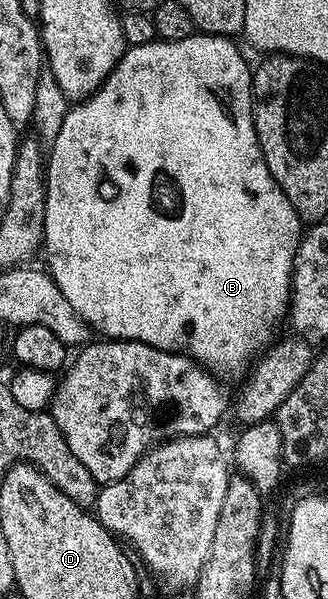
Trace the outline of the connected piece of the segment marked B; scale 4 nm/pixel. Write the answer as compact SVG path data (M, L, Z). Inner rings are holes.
M194 33L182 41L174 41L173 43L157 41L155 43L147 43L146 45L138 45L137 47L128 47L124 52L124 56L116 64L116 68L109 73L105 83L94 94L88 96L87 99L69 106L68 112L66 113L66 121L62 121L62 129L58 131L58 137L50 144L50 152L46 157L46 186L44 188L44 242L42 244L42 251L43 254L48 254L46 270L58 285L58 289L62 289L62 297L66 297L66 301L70 301L70 305L74 305L74 313L78 313L83 317L93 332L100 334L101 331L104 334L101 336L107 337L109 340L135 341L156 347L159 351L183 353L189 359L196 360L197 363L207 367L213 373L242 370L248 362L251 364L257 358L256 351L261 350L260 352L263 352L265 350L264 343L269 342L268 344L271 344L273 342L272 330L283 319L285 322L286 316L290 311L292 268L296 261L296 250L300 248L300 240L302 238L302 220L300 215L294 209L294 205L290 205L286 193L282 193L278 181L274 181L274 177L262 157L262 149L256 136L256 126L254 125L254 117L252 116L254 106L252 97L253 68L250 66L250 63L248 67L243 53L232 43L235 42L231 38L222 35Z

